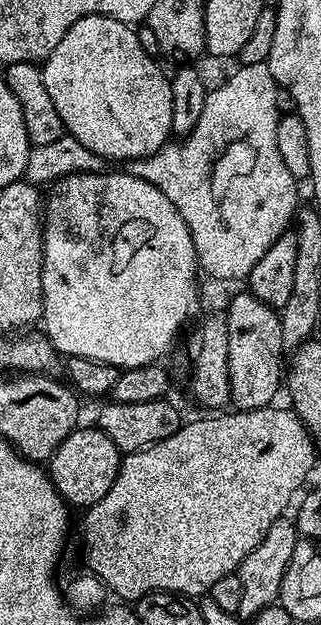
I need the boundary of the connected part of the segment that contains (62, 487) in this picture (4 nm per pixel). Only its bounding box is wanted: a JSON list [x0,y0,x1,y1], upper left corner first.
[49,426,121,508]

